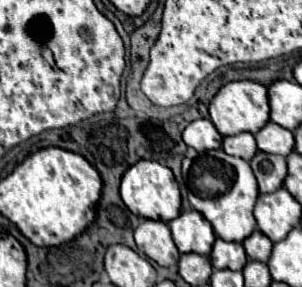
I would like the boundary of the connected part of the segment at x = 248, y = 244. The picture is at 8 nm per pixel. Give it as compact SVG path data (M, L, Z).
M255 230L249 238L243 240L243 248L249 256L249 260L257 260L257 262L267 262L269 254L271 254L271 248L273 248L273 242L259 230Z

